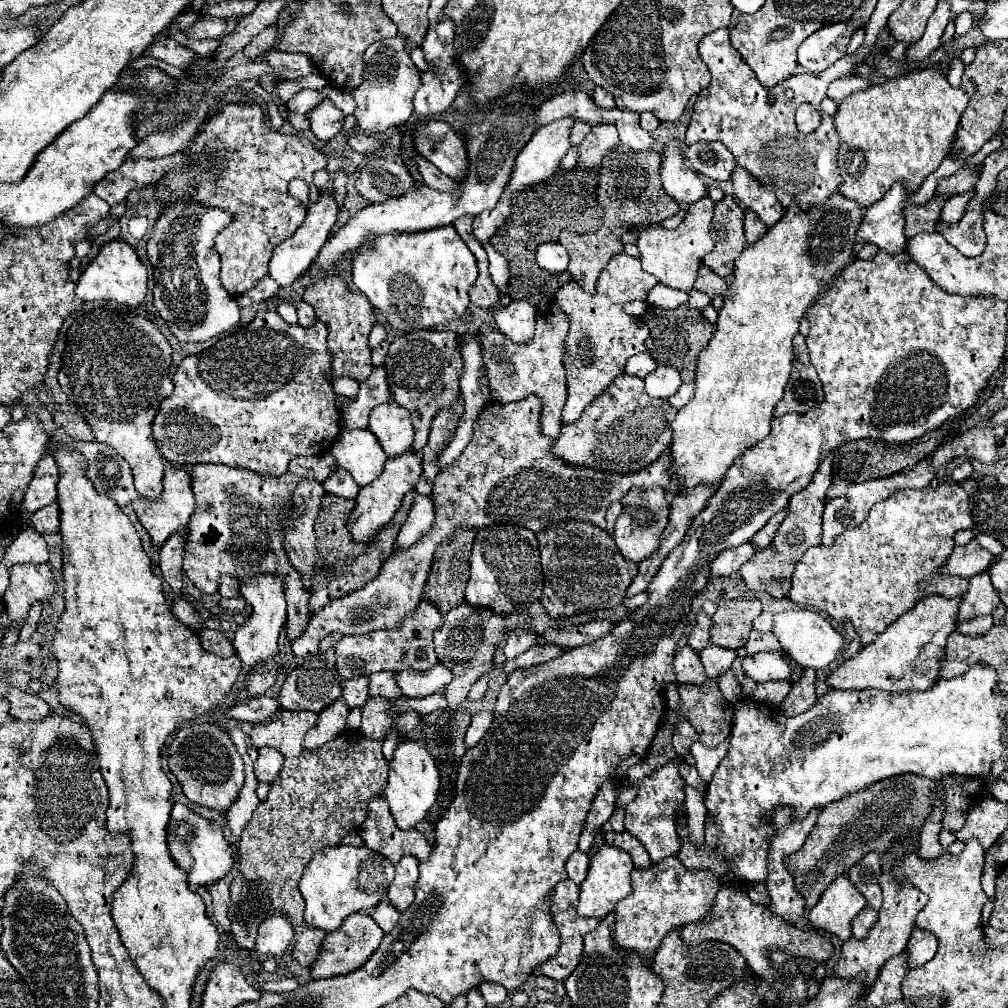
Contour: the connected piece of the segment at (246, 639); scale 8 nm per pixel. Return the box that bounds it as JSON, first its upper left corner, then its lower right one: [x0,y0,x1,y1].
[233,576,287,674]

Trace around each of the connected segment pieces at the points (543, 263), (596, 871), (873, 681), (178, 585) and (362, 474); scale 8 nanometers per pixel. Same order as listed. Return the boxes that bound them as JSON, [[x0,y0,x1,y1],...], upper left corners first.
[[537,244,569,274],[577,844,633,920],[829,594,963,690],[159,534,187,594],[331,430,387,486]]

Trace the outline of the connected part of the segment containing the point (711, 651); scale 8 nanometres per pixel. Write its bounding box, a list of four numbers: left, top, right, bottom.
[699,644,737,680]

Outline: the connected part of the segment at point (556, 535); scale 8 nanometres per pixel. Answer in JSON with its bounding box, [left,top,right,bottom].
[537,524,637,620]

